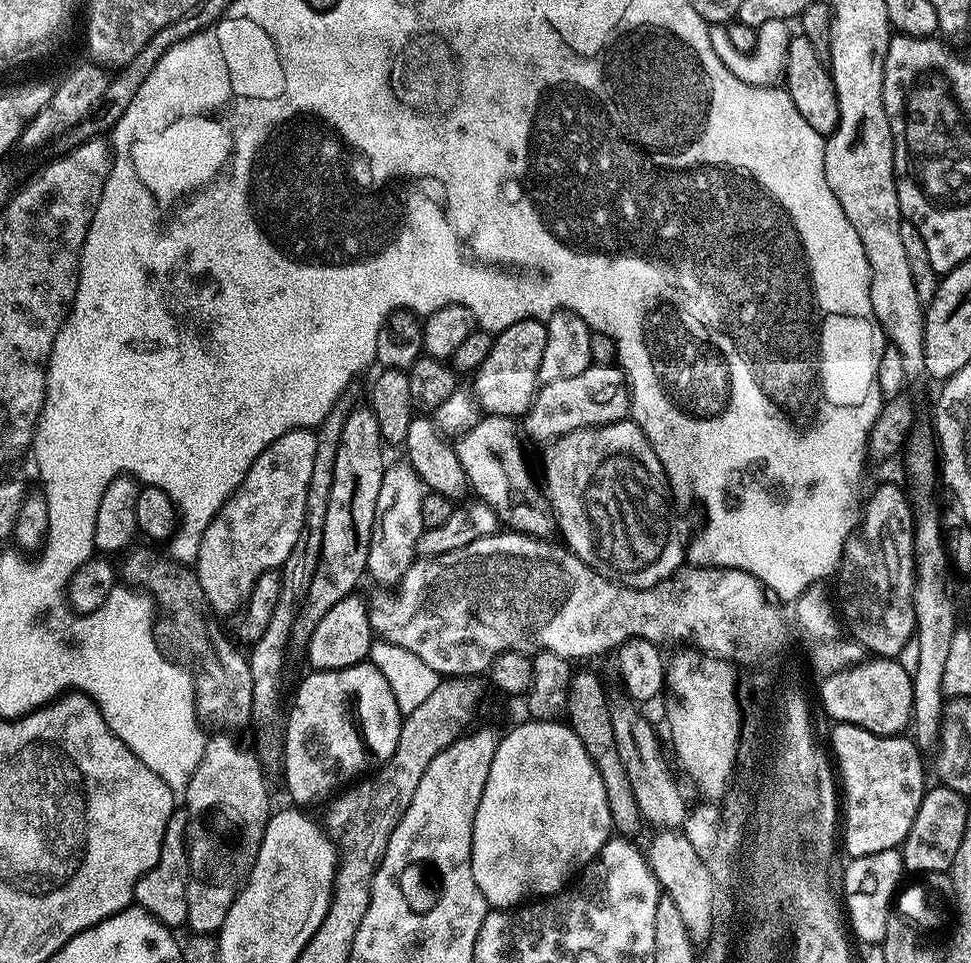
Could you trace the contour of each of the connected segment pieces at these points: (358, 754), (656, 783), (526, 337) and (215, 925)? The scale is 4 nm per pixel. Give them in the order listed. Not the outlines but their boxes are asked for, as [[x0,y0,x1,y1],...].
[[282,662,402,806],[612,703,690,830],[474,320,548,418],[182,734,268,934]]

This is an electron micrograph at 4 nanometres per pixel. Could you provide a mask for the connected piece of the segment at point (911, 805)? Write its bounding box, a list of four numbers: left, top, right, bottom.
[831,723,926,857]

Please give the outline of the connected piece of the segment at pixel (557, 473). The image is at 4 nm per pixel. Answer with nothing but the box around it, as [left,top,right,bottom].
[544,420,686,588]

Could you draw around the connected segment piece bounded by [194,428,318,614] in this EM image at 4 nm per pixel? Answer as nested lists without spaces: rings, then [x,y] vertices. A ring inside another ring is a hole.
[[[306,428],[282,434],[258,454],[246,478],[206,526],[194,571],[213,613],[239,613],[247,605],[254,582],[262,574],[279,569],[294,550],[306,514],[306,490],[314,470],[317,443],[317,433]]]

